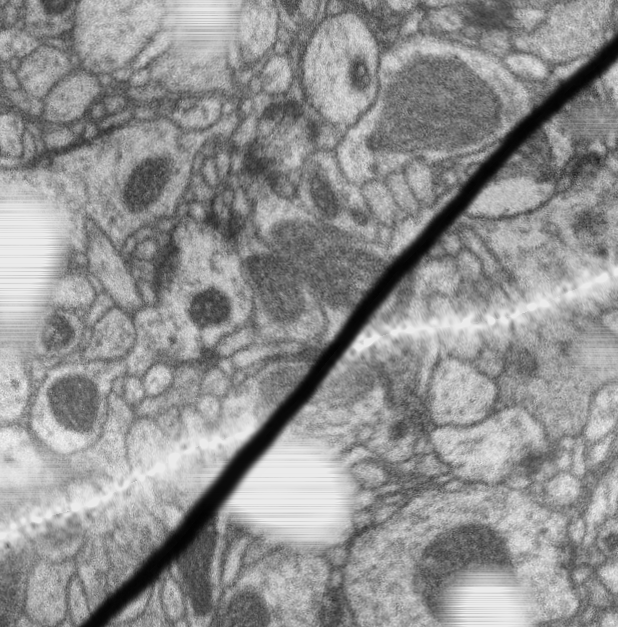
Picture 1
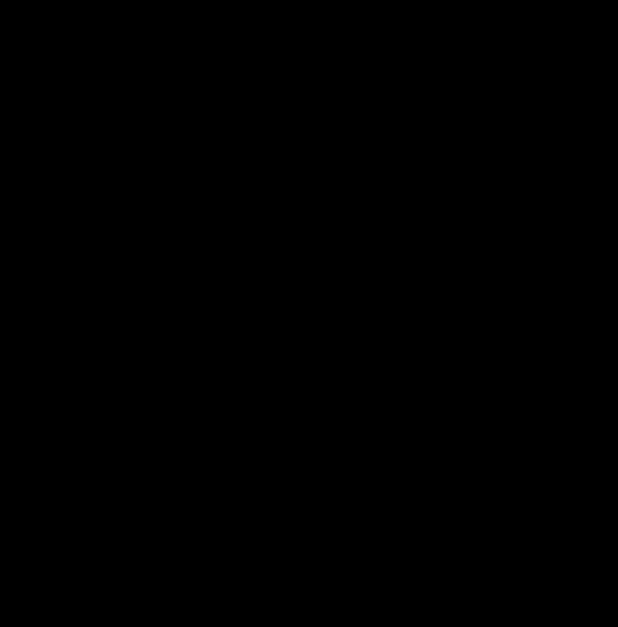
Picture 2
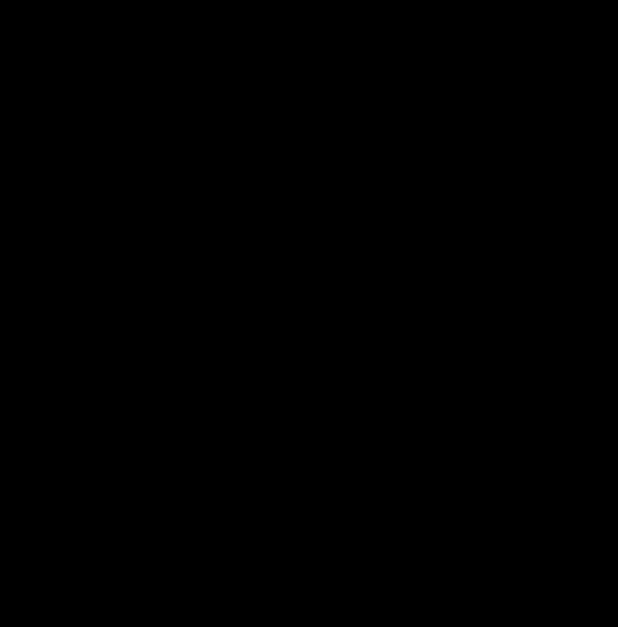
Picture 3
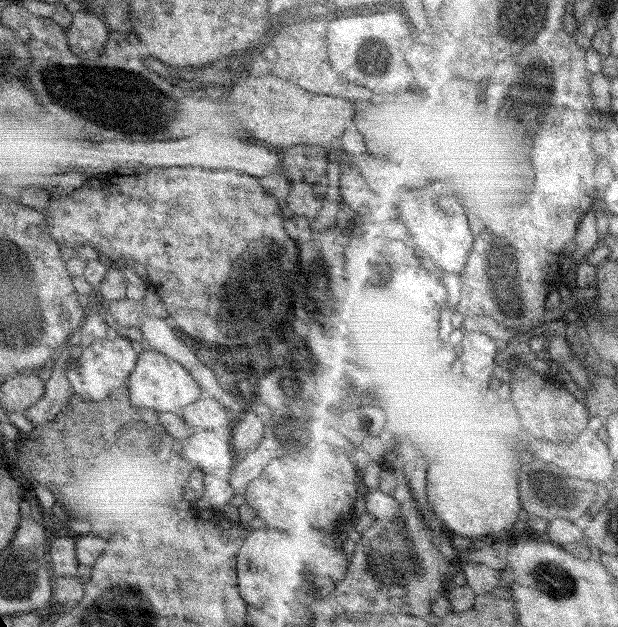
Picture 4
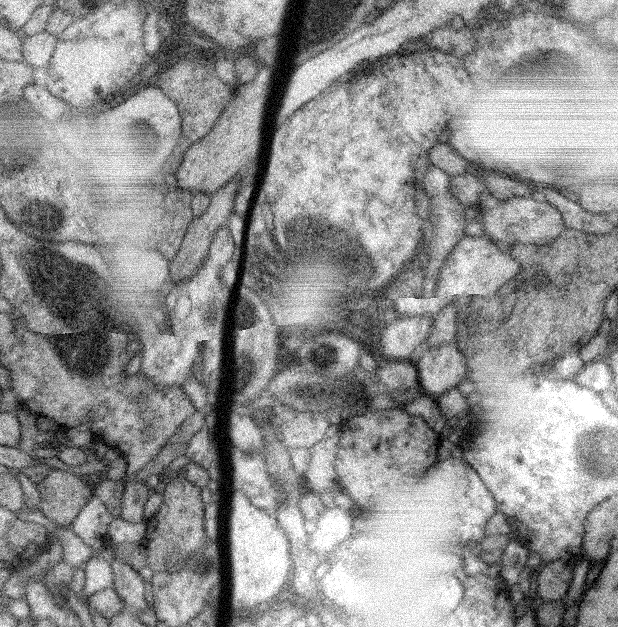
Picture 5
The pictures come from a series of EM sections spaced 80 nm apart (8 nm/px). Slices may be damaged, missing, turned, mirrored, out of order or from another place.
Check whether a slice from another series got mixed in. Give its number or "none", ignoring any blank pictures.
none

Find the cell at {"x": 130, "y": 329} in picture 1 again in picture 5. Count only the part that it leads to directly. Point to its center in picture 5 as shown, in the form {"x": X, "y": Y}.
{"x": 4, "y": 144}

